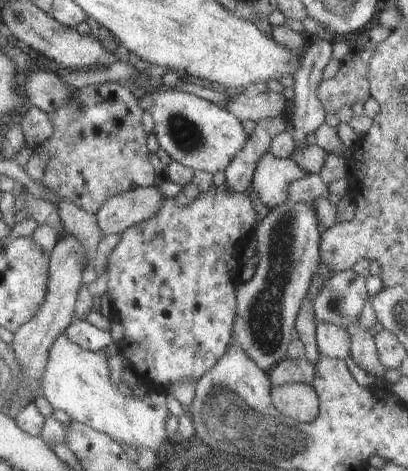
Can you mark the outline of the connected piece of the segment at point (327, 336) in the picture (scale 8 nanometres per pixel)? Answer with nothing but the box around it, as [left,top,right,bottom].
[316,322,351,360]

